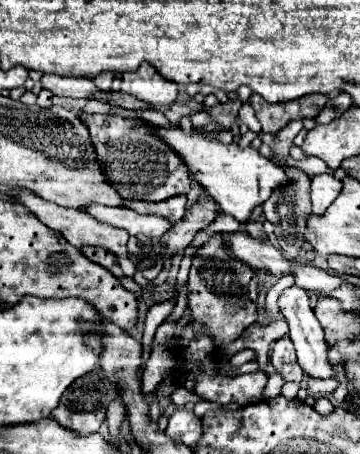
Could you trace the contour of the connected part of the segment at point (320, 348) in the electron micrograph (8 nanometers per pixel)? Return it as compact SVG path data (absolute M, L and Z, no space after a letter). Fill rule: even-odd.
M298 286L286 288L278 296L278 308L290 324L290 340L294 342L294 348L296 348L296 354L298 354L298 364L302 366L302 370L312 378L332 378L336 372L334 372L334 364L328 358L328 344L324 340L324 330L322 330L320 322L316 320L314 312L308 304L306 290L302 290Z

